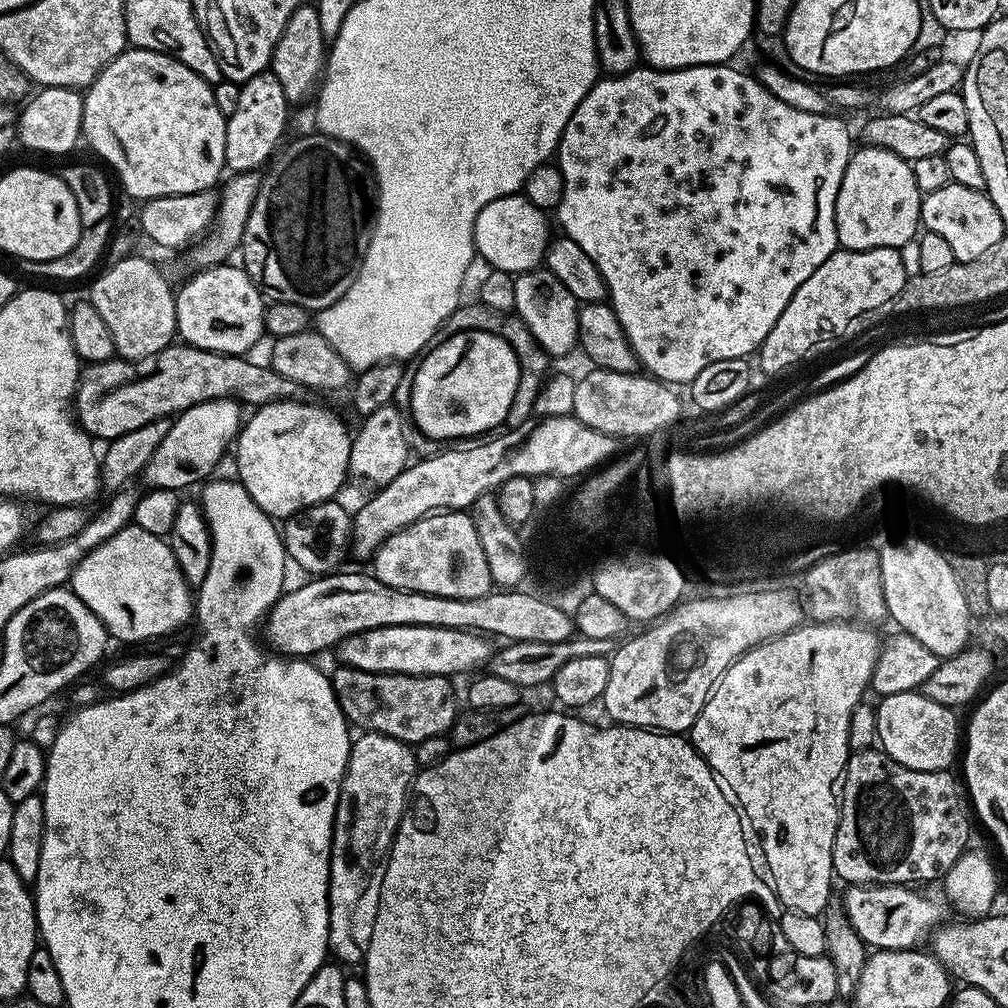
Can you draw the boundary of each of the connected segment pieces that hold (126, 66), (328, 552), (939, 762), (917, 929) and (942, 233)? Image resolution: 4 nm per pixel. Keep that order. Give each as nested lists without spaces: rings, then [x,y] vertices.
[[[129,47],[125,50],[118,58],[114,58],[110,61],[106,67],[96,75],[96,79],[92,81],[91,84],[88,85],[86,91],[83,93],[84,98],[84,131],[82,133],[83,139],[88,140],[88,144],[93,148],[94,151],[97,152],[98,155],[101,156],[102,159],[105,160],[106,163],[109,164],[110,167],[116,171],[115,179],[118,181],[120,179],[120,184],[125,188],[126,191],[129,192],[130,195],[136,199],[136,202],[143,202],[145,200],[153,200],[154,198],[162,198],[163,196],[177,196],[178,194],[194,194],[195,192],[206,192],[217,187],[218,181],[221,179],[220,172],[223,173],[225,171],[224,166],[224,155],[226,154],[226,126],[228,125],[226,117],[222,114],[222,110],[218,110],[218,102],[214,102],[214,94],[212,93],[213,85],[207,84],[203,78],[201,78],[198,74],[194,74],[194,70],[190,70],[186,67],[182,62],[178,62],[175,60],[173,56],[168,56],[164,52],[151,52],[150,50],[146,50],[145,48],[133,48]]]
[[[333,498],[331,500],[324,500],[320,504],[315,504],[314,506],[310,506],[309,508],[303,508],[301,512],[296,512],[292,516],[288,517],[287,520],[283,521],[282,535],[284,538],[284,550],[285,550],[287,559],[289,561],[291,561],[291,563],[293,560],[293,562],[296,563],[297,566],[300,567],[302,571],[312,572],[312,573],[308,573],[308,574],[331,574],[331,573],[337,571],[337,569],[339,569],[341,567],[341,565],[343,565],[340,563],[343,562],[344,555],[346,557],[349,555],[350,545],[352,542],[352,517],[353,517],[353,513],[351,511],[347,512],[347,510],[344,509],[343,506],[340,505],[338,501],[339,501],[339,499],[336,499],[336,498]]]
[[[923,691],[903,692],[902,694],[890,694],[879,701],[876,708],[876,736],[879,747],[890,758],[894,758],[902,766],[914,770],[926,770],[927,772],[942,772],[951,769],[952,759],[957,759],[956,743],[961,743],[962,728],[956,725],[957,713],[944,704],[934,702],[925,696]]]
[[[858,884],[847,889],[848,893],[842,899],[843,911],[869,949],[912,948],[915,940],[922,939],[937,927],[935,906],[912,890],[903,884]]]
[[[954,183],[942,186],[942,190],[923,193],[920,223],[927,231],[945,239],[950,250],[954,250],[954,258],[961,264],[982,258],[986,250],[998,246],[998,242],[1006,235],[1002,214],[998,214],[987,191],[970,190],[970,186],[958,186]]]

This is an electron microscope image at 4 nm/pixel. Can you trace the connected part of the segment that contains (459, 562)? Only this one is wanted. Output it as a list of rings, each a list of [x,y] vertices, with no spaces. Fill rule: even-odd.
[[[442,510],[395,532],[376,553],[372,568],[384,585],[440,597],[476,598],[486,595],[493,581],[473,520],[464,510]]]

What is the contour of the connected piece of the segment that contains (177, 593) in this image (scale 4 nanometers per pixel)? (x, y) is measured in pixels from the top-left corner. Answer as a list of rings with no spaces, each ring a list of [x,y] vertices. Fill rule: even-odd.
[[[134,522],[118,530],[106,542],[94,546],[72,569],[70,590],[100,619],[113,641],[140,646],[143,640],[156,640],[176,632],[194,616],[194,592],[172,553],[172,545],[162,536],[142,530]]]

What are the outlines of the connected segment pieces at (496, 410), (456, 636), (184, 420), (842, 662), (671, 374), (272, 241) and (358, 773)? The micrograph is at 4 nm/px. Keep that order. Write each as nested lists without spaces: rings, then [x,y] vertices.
[[[474,330],[473,332],[459,332],[454,334],[449,340],[441,340],[435,346],[429,347],[427,351],[423,353],[422,359],[419,361],[420,365],[416,368],[416,373],[411,373],[410,382],[412,378],[412,420],[411,423],[422,434],[426,434],[430,438],[441,442],[460,442],[463,436],[472,436],[468,438],[480,438],[485,434],[491,433],[493,430],[499,429],[504,419],[508,416],[508,411],[513,411],[516,403],[516,391],[518,390],[518,382],[522,375],[520,370],[520,363],[518,358],[514,354],[514,350],[510,346],[510,342],[503,340],[498,334],[490,334],[489,332],[483,332],[482,330]]]
[[[386,626],[358,632],[340,641],[338,653],[345,665],[371,672],[393,672],[407,676],[446,676],[483,669],[492,658],[494,644],[487,635],[434,626]]]
[[[225,398],[223,400],[203,400],[200,404],[190,406],[186,411],[179,413],[169,423],[168,429],[166,430],[166,438],[162,438],[162,442],[158,442],[154,454],[150,454],[148,465],[144,467],[142,480],[148,483],[147,487],[149,489],[170,488],[173,490],[181,490],[180,488],[188,488],[191,484],[197,483],[196,485],[199,485],[201,482],[207,481],[215,473],[212,471],[215,470],[216,463],[227,452],[229,455],[236,437],[240,434],[242,427],[240,408],[242,409],[241,401],[235,398]]]
[[[804,622],[799,628],[792,628],[786,634],[775,636],[757,644],[746,654],[742,654],[720,675],[708,701],[702,706],[698,718],[690,729],[690,743],[699,752],[700,757],[711,766],[712,771],[726,785],[727,791],[734,797],[739,811],[746,817],[749,825],[757,824],[764,831],[760,844],[764,847],[764,864],[768,867],[767,875],[770,883],[776,889],[776,896],[787,911],[801,912],[811,916],[820,916],[828,907],[832,896],[832,851],[836,828],[840,825],[840,809],[838,807],[838,781],[843,777],[850,755],[848,735],[852,732],[852,711],[860,704],[864,691],[869,691],[874,674],[874,666],[880,657],[881,637],[876,637],[871,627],[843,622]]]
[[[699,64],[693,68],[669,68],[665,70],[651,66],[637,66],[631,72],[621,76],[597,79],[596,85],[586,94],[586,98],[582,98],[582,102],[578,102],[578,110],[574,110],[570,122],[566,122],[566,130],[562,134],[558,149],[558,167],[564,179],[562,202],[558,209],[560,224],[564,227],[561,228],[563,235],[578,242],[578,246],[582,246],[582,250],[588,255],[590,262],[594,262],[594,266],[598,266],[604,284],[608,288],[607,299],[610,301],[614,314],[634,350],[639,367],[647,375],[669,386],[691,385],[692,380],[698,378],[698,374],[702,374],[702,370],[706,370],[706,366],[710,366],[710,362],[743,360],[751,357],[751,352],[753,355],[759,349],[766,334],[770,334],[770,330],[774,330],[774,322],[778,322],[782,310],[786,310],[786,302],[790,302],[790,298],[794,298],[794,290],[798,290],[798,286],[802,286],[802,282],[806,282],[806,278],[810,278],[810,274],[814,274],[814,270],[818,270],[818,266],[822,266],[822,262],[826,262],[826,258],[830,258],[830,254],[837,251],[838,248],[836,199],[838,198],[838,190],[842,186],[842,174],[846,174],[848,159],[852,157],[854,151],[854,143],[852,144],[852,136],[848,133],[847,126],[839,120],[836,114],[806,114],[806,110],[794,110],[794,106],[786,106],[786,102],[774,98],[774,94],[770,94],[770,90],[766,90],[766,86],[762,86],[755,75],[748,73],[747,76],[746,73],[739,72],[738,69],[732,67],[728,64]]]
[[[315,135],[300,136],[293,144],[285,143],[275,153],[267,169],[269,172],[263,173],[242,241],[242,267],[248,277],[272,300],[294,302],[309,310],[319,310],[338,302],[338,298],[350,290],[350,282],[358,278],[358,270],[372,240],[374,201],[378,196],[374,173],[357,149],[333,136]]]
[[[361,731],[359,735],[353,739],[352,749],[348,752],[348,765],[340,787],[338,802],[344,804],[336,804],[342,808],[336,808],[336,817],[332,823],[332,857],[328,871],[328,947],[331,955],[345,965],[359,965],[368,952],[370,938],[374,934],[374,922],[380,909],[384,866],[388,863],[392,841],[396,839],[396,829],[404,816],[410,787],[418,774],[416,753],[409,745],[377,732]]]

